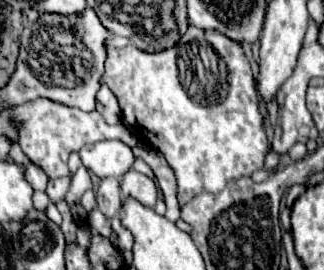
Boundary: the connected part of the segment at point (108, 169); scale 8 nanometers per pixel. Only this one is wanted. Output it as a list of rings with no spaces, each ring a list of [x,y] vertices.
[[[103,140],[81,148],[81,162],[99,178],[121,178],[135,162],[135,156],[121,140]]]

